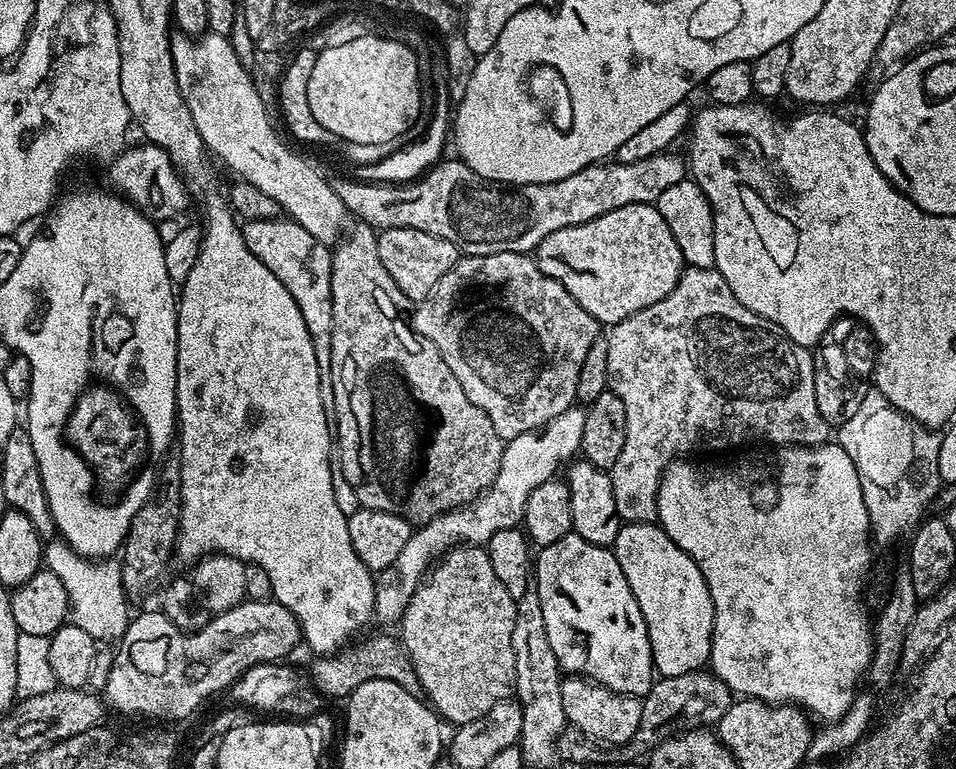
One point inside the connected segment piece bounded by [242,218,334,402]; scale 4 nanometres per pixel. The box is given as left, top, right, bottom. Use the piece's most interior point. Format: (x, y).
(303, 264)

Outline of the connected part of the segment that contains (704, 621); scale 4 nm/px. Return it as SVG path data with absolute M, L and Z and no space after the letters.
M621 523L618 538L614 545L618 566L630 582L630 590L642 610L646 630L652 647L652 662L660 676L678 676L687 672L699 672L709 663L712 655L712 631L714 630L714 602L702 578L702 570L677 544L664 533L659 523L625 524Z

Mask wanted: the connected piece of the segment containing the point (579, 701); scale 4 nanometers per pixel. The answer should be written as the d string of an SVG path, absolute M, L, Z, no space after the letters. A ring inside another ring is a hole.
M575 674L561 679L560 690L565 721L571 727L573 724L582 735L588 736L584 738L604 746L619 746L634 738L638 722L642 722L641 697L620 696L617 692L599 687L593 681Z

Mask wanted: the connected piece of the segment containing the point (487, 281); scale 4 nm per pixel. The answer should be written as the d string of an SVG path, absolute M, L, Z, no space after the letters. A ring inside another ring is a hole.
M499 252L485 256L461 255L450 271L442 274L438 286L434 286L431 294L419 301L415 308L416 313L410 316L412 327L418 334L422 334L427 340L434 342L434 346L442 354L446 366L450 366L454 378L458 378L458 382L462 382L462 390L466 390L466 398L470 398L470 402L474 402L474 406L481 408L486 414L486 418L490 418L490 422L501 440L507 442L527 432L543 429L567 408L573 407L578 386L578 370L582 370L582 361L585 360L586 354L590 354L590 346L598 338L598 332L596 332L598 321L590 314L586 314L586 310L582 310L582 306L578 306L578 302L574 302L574 298L566 290L566 286L562 286L554 278L542 274L542 270L531 255L522 252Z

